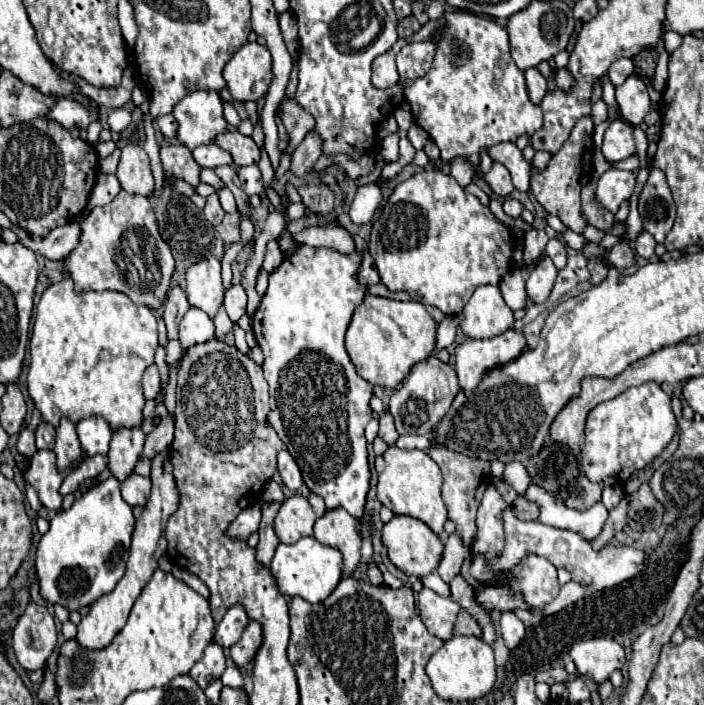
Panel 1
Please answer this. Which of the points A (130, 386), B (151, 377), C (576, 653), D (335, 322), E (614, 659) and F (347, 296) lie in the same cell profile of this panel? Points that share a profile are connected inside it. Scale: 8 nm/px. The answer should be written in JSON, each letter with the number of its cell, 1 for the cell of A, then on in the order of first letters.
{"A":1,"B":2,"C":3,"D":4,"E":3,"F":4}

